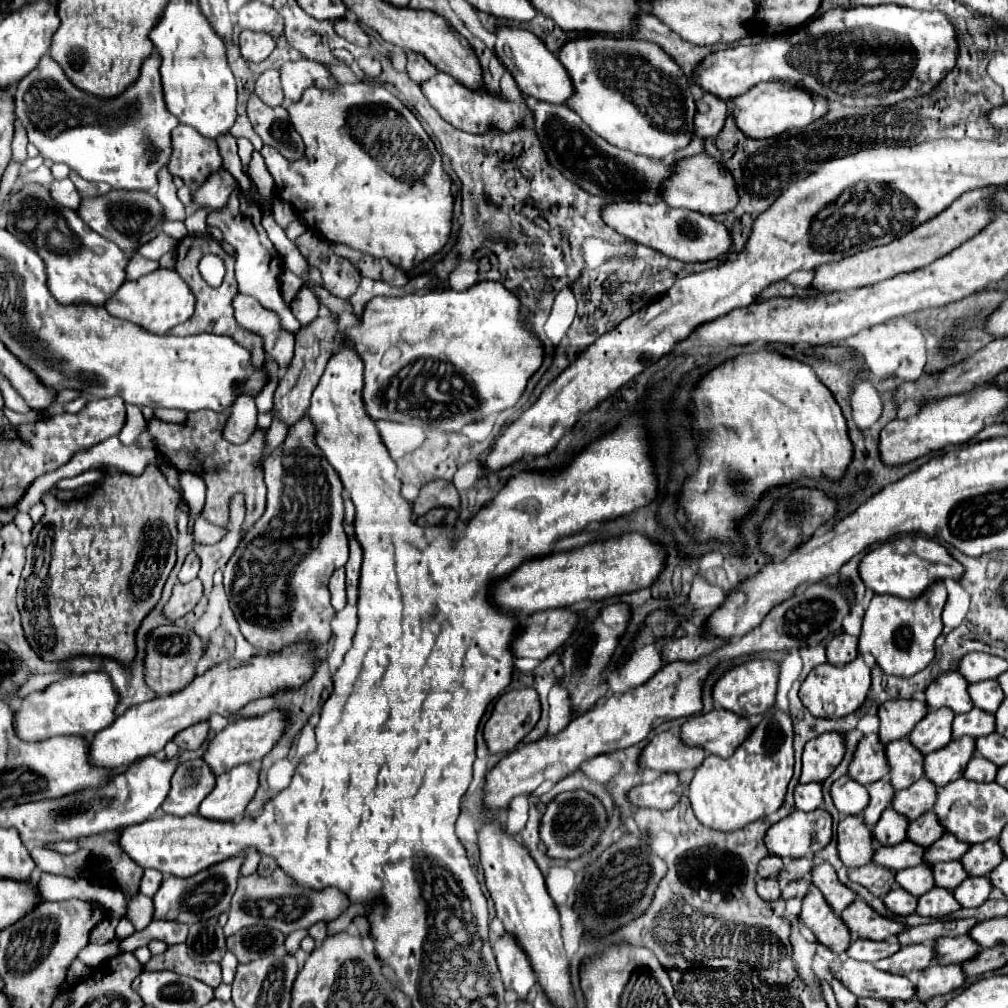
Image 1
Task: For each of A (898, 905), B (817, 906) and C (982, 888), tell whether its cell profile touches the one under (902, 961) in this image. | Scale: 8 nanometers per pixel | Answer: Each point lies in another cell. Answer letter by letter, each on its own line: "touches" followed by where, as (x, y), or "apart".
A: apart
B: apart
C: apart

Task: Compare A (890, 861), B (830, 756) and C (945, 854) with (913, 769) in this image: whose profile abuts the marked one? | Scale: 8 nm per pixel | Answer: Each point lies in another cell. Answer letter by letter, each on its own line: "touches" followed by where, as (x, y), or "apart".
A: apart
B: apart
C: apart

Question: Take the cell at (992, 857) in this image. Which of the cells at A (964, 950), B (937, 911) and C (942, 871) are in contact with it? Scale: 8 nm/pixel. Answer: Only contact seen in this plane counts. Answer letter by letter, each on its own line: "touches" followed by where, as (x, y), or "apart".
A: apart
B: apart
C: touches (963, 868)

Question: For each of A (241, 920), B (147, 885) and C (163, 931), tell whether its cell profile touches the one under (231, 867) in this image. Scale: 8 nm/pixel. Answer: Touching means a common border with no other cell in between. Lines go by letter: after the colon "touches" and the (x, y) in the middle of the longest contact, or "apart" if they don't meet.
A: touches (233, 893)
B: touches (158, 887)
C: touches (171, 920)

